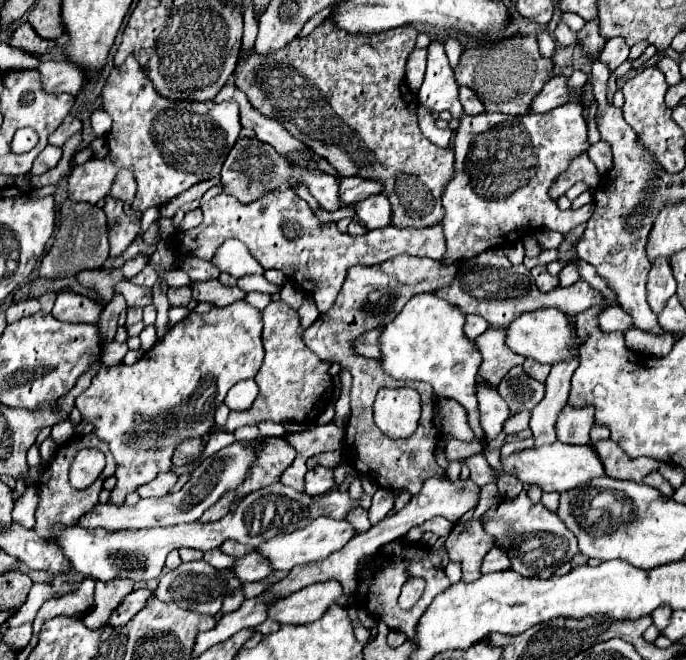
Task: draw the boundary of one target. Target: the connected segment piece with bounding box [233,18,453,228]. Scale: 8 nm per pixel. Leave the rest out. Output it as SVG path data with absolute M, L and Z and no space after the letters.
M325 18L309 36L299 36L293 42L289 42L285 48L281 48L273 54L261 56L255 50L251 50L247 56L239 54L239 62L237 62L237 68L233 72L235 86L247 94L253 108L257 108L267 118L273 118L279 124L283 124L297 140L301 140L315 154L325 158L343 176L361 176L361 178L369 178L369 180L381 180L385 184L381 194L385 194L391 202L391 208L393 208L391 224L397 228L429 228L433 224L439 224L443 220L443 214L445 214L443 206L441 206L441 190L445 188L445 184L453 176L453 150L451 148L439 148L421 134L419 124L417 124L417 114L415 114L417 112L417 96L409 90L409 86L405 82L405 62L415 48L417 34L419 32L413 26L401 26L401 28L391 28L389 32L373 32L373 36L349 36L349 32L341 32L341 28L333 28L333 24L329 24L329 18Z

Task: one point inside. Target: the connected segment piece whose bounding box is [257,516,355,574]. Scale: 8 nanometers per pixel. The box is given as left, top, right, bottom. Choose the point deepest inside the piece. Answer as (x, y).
(323, 536)

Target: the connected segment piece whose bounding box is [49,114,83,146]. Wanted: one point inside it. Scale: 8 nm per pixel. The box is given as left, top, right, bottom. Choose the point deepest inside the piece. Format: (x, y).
(71, 124)

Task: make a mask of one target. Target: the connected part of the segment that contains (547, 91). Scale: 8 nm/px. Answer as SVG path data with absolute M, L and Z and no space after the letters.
M555 76L545 84L537 100L533 100L533 108L529 108L529 114L545 114L551 108L569 102L569 96L573 98L573 102L581 102L581 94L583 92L569 92L565 76Z

